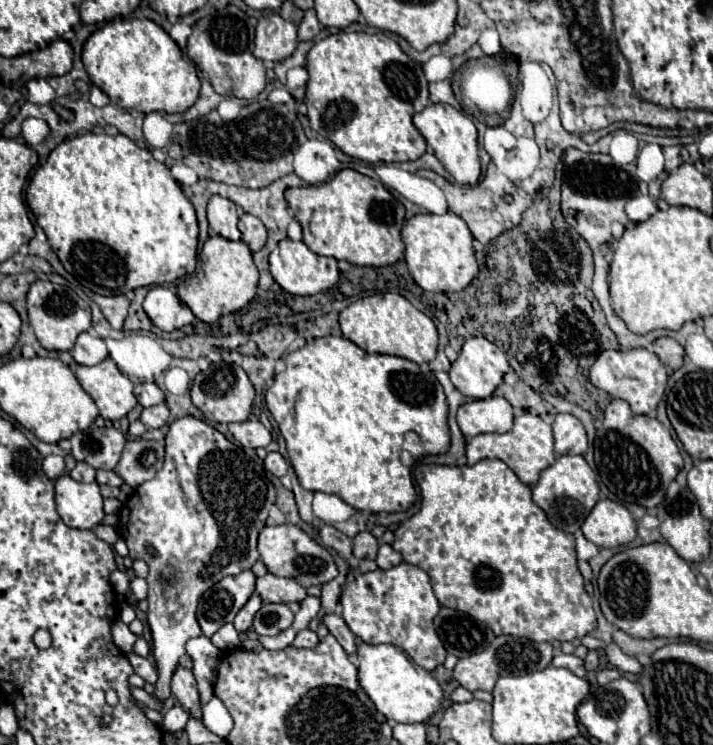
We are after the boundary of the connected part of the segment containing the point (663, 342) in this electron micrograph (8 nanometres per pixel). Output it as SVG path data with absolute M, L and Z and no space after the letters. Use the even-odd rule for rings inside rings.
M668 336L658 338L656 342L652 342L652 352L662 360L664 366L668 366L670 370L678 370L682 366L684 360L684 348Z

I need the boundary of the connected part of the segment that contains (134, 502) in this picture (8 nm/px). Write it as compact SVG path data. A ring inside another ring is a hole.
M184 416L184 418L174 420L174 422L170 424L170 430L168 430L168 434L166 434L166 464L168 464L168 472L166 472L166 468L162 466L162 470L154 476L154 480L148 480L148 482L140 484L140 486L134 490L134 494L130 496L130 500L126 502L126 506L122 508L124 524L118 524L118 526L126 532L126 534L122 534L122 538L124 538L124 542L126 542L126 546L128 546L128 550L130 550L130 558L132 558L132 560L136 560L136 558L138 558L138 560L144 560L144 562L148 564L148 568L150 568L148 578L146 578L146 580L148 580L148 586L150 586L150 590L148 590L148 606L150 606L150 608L148 608L148 626L150 626L150 630L152 630L152 656L154 656L156 668L158 668L158 682L154 684L154 694L152 694L152 696L154 696L156 700L160 700L160 702L168 700L168 696L170 696L170 678L172 678L174 670L178 668L182 656L186 656L186 650L184 650L186 642L188 642L190 638L202 636L202 630L200 630L198 620L196 620L196 608L198 608L200 596L202 596L212 584L220 582L224 576L234 576L234 574L240 574L242 570L252 568L252 564L260 558L260 554L258 554L258 550L256 550L256 540L258 540L260 530L262 530L264 524L266 524L268 510L272 508L272 504L274 504L274 500L276 500L276 490L274 490L272 482L268 480L268 476L266 476L266 472L264 472L264 466L262 466L260 462L256 464L254 460L250 460L250 458L244 454L244 450L242 450L240 446L236 446L236 444L230 442L224 434L220 434L218 430L214 430L212 426L208 426L206 422L202 422L202 420L194 418L194 416ZM146 544L152 544L152 546L158 550L158 558L154 558L154 556L150 556L150 554L146 552Z

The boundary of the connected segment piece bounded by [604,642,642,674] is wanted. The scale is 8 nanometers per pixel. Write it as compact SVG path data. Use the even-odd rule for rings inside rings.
M614 642L612 644L608 644L606 646L606 650L604 650L604 656L606 656L606 660L614 666L614 668L618 668L620 672L630 672L630 674L638 674L640 670L642 670L642 666L640 666L640 662L636 660L636 658L632 658L632 656L628 656L628 654L624 654Z

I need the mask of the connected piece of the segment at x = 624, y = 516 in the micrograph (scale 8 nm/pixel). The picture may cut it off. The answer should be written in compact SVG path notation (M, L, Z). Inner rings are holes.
M598 500L582 524L584 536L600 548L616 548L636 538L636 520L614 500Z

